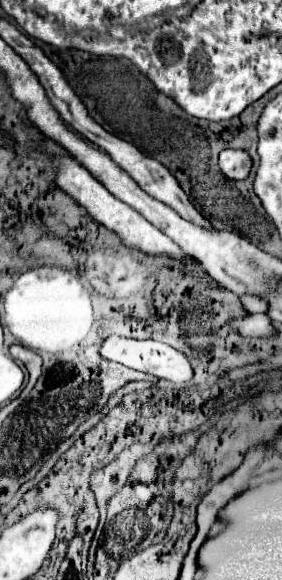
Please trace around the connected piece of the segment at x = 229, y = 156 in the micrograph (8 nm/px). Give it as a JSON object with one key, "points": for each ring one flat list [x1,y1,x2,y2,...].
{"points":[[225,149,219,153,219,169,227,179,245,179,251,171,251,159,245,151]]}

